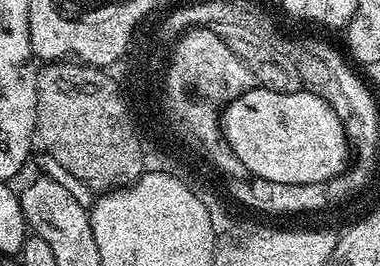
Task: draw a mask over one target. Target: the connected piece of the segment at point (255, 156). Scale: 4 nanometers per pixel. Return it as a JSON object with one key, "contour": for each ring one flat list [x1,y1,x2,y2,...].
{"contour":[[253,89,224,106,221,129,230,149,254,178,296,187,321,187,344,172,351,161,351,146,335,110,315,93,281,94,279,91]]}

